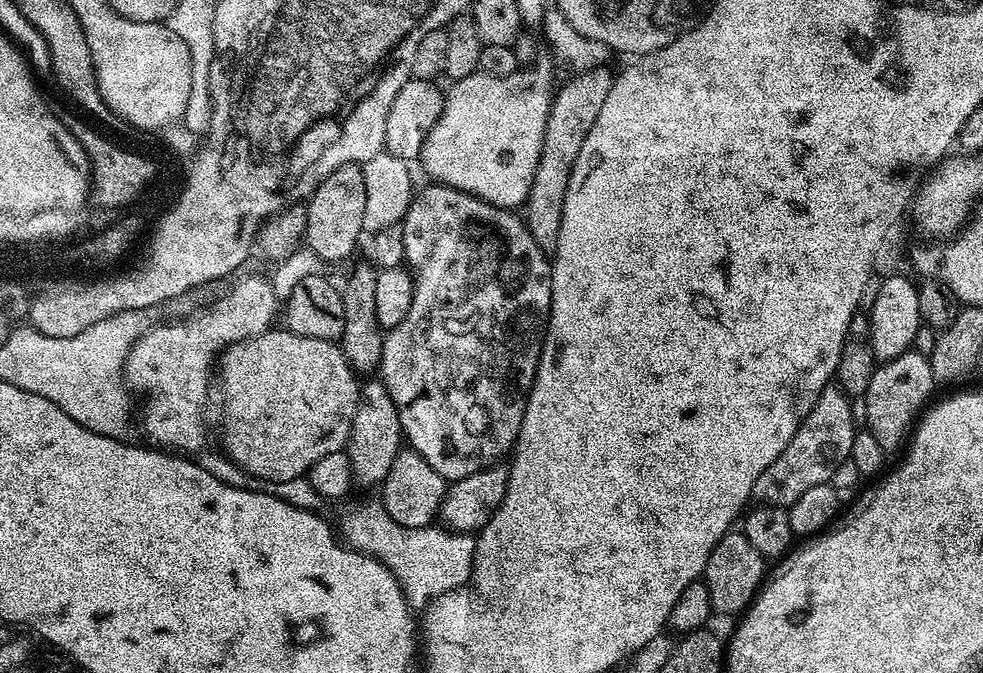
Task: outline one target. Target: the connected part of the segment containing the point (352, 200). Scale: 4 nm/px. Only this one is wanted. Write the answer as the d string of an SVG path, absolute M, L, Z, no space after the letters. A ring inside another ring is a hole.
M361 165L338 166L338 170L334 170L334 174L327 176L316 187L316 191L312 193L307 204L306 225L302 235L307 248L320 256L324 262L342 260L350 255L356 246L356 239L364 232L366 183Z

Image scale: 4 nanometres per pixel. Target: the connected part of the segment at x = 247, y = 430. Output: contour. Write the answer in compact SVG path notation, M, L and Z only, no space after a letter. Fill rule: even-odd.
M269 330L224 349L218 372L224 379L224 448L232 460L251 476L269 485L304 476L326 454L345 451L362 387L339 343L306 338L287 330Z

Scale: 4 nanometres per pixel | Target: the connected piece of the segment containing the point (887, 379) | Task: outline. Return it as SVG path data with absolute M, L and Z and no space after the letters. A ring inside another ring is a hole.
M909 350L903 352L898 358L883 361L870 378L870 386L866 386L862 397L864 416L868 419L867 431L871 432L877 439L878 445L885 450L896 448L900 443L903 445L906 437L913 431L918 417L933 399L932 391L937 388L938 383L931 373L929 357L922 353ZM904 435L906 435L905 440Z

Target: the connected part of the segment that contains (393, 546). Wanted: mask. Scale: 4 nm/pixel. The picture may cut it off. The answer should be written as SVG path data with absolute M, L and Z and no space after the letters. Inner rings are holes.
M379 503L368 504L365 508L354 513L348 520L347 547L363 552L365 556L372 556L379 564L386 566L404 591L404 599L413 609L420 610L437 596L452 592L455 588L467 585L472 578L472 565L476 562L477 537L472 534L459 534L450 530L443 530L438 526L426 528L407 528L394 518Z

